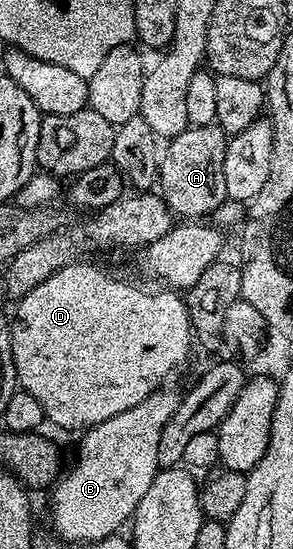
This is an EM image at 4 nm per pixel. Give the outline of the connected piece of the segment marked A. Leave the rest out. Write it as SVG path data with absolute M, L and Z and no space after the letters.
M217 122L208 126L187 126L183 132L169 141L170 144L160 156L157 168L157 183L162 183L160 195L166 200L175 213L183 212L186 218L202 218L211 210L227 201L224 190L224 158L226 157L226 131Z

